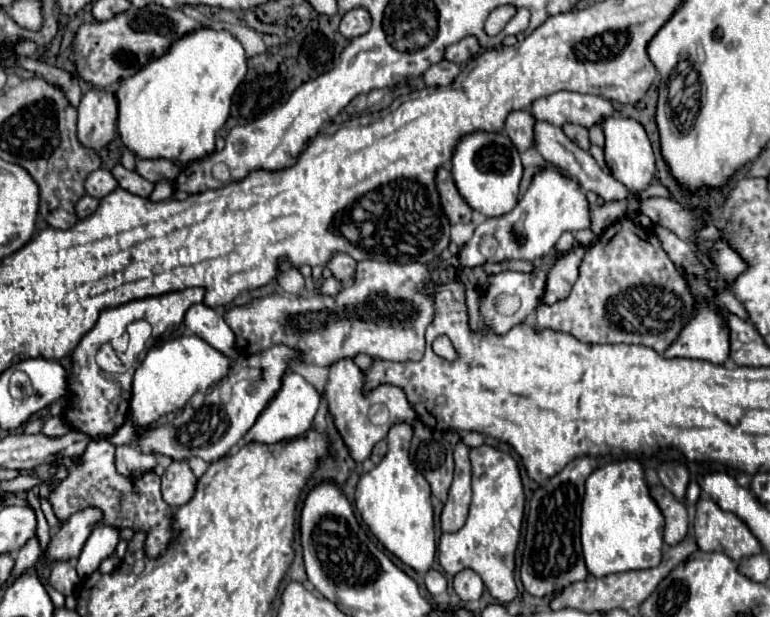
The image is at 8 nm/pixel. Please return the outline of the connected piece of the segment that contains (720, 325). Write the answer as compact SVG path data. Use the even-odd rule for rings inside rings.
M685 277L685 281L689 283L691 291L701 301L699 301L699 305L695 309L695 317L687 323L687 327L681 331L681 335L677 337L677 341L663 353L663 357L689 357L689 359L703 359L703 361L711 361L711 363L725 363L729 359L727 325L723 321L723 315L715 307L715 295L707 287L707 283L701 281L701 279L697 279L697 277Z

